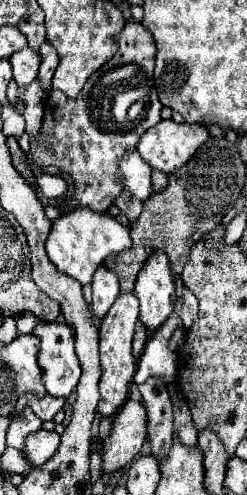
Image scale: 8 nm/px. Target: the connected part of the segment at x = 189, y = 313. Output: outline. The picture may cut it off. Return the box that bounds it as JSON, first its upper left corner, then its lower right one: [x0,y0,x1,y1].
[180,288,198,328]

